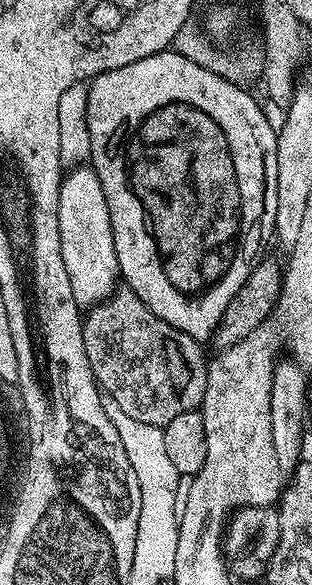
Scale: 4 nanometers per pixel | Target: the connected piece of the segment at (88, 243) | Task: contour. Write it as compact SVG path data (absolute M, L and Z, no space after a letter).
M89 164L71 168L58 188L56 219L60 227L60 255L64 255L64 271L72 283L72 299L80 307L107 301L120 281L116 247L112 235L112 219L108 215L108 199L100 187L100 179Z

